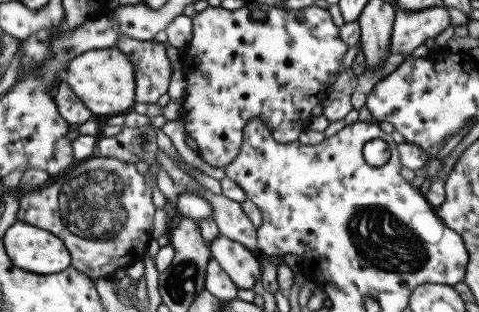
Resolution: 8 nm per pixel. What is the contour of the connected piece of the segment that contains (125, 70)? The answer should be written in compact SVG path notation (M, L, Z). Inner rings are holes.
M115 47L88 50L70 59L62 72L74 96L95 115L116 115L131 110L135 102L134 66Z

